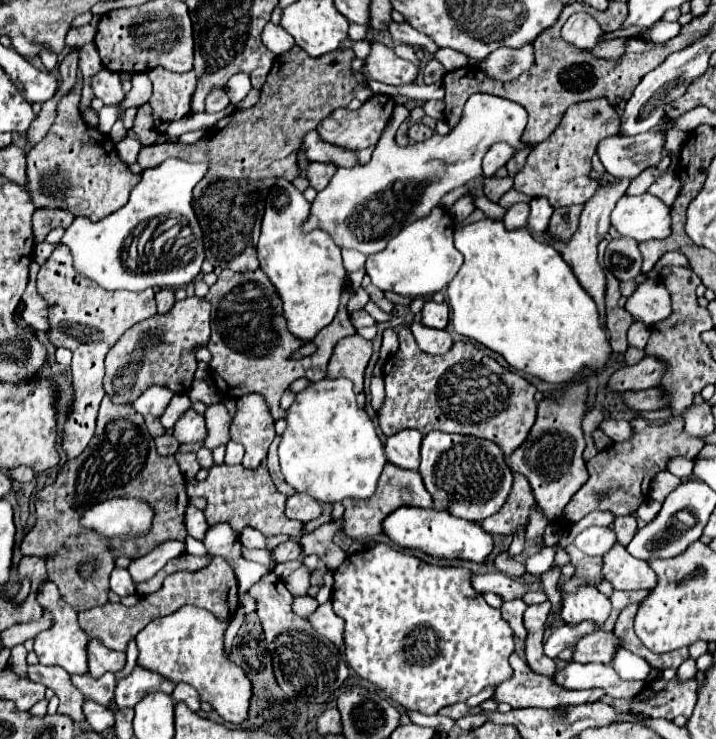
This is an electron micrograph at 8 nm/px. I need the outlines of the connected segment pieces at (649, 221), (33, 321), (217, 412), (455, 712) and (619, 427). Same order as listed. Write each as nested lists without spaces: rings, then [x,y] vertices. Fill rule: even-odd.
[[[628,196],[620,198],[612,210],[610,224],[622,234],[638,242],[652,238],[666,238],[670,234],[670,210],[668,206],[652,196]]]
[[[30,262],[30,274],[28,274],[28,288],[24,290],[24,310],[22,318],[34,328],[46,332],[46,302],[38,296],[36,292],[36,274],[38,274],[38,264]]]
[[[214,404],[214,406],[208,406],[204,416],[206,416],[208,432],[210,432],[210,436],[204,442],[204,448],[214,450],[218,446],[224,446],[230,440],[228,438],[228,426],[230,426],[228,410],[224,408],[224,404]]]
[[[454,704],[454,706],[446,706],[446,708],[440,710],[442,716],[448,716],[452,720],[458,720],[458,718],[462,718],[462,716],[466,716],[470,712],[472,712],[472,708],[466,706],[466,704]]]
[[[604,420],[600,426],[614,442],[628,442],[634,436],[634,430],[630,428],[630,422],[626,420]]]

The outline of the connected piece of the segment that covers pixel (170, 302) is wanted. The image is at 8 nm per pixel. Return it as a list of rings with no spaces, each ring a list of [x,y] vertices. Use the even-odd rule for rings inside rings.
[[[162,288],[156,292],[156,302],[158,302],[158,312],[164,314],[174,306],[174,290],[172,288]]]

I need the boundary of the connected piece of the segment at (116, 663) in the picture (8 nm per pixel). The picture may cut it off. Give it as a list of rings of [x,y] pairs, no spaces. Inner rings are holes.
[[[90,640],[86,652],[88,652],[88,674],[94,678],[102,676],[104,672],[118,672],[126,662],[124,652],[110,650],[102,646],[102,642],[98,640]]]

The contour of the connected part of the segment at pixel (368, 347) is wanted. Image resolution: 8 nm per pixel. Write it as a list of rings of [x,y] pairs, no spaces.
[[[354,334],[350,338],[342,338],[342,342],[336,344],[332,358],[328,362],[326,378],[348,378],[354,382],[356,402],[360,408],[364,408],[364,368],[372,356],[372,342],[364,340],[362,336]]]

